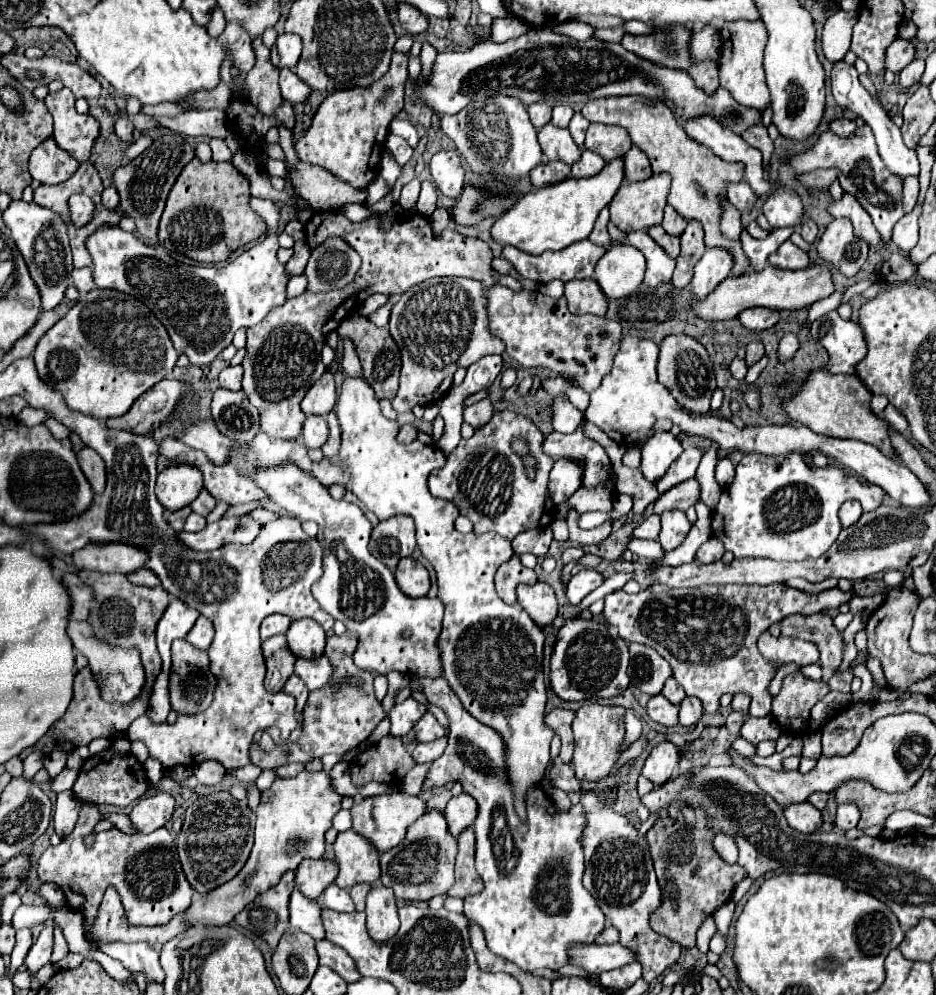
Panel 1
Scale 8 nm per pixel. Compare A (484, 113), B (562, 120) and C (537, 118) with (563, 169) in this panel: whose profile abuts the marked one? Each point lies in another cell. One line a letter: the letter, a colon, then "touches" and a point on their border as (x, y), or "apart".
A: touches (534, 166)
B: apart
C: apart

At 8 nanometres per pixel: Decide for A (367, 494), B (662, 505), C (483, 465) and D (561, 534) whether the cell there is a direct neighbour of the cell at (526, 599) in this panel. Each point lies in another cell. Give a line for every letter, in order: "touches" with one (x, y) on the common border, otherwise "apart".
A: touches (530, 616)
B: apart
C: apart
D: apart

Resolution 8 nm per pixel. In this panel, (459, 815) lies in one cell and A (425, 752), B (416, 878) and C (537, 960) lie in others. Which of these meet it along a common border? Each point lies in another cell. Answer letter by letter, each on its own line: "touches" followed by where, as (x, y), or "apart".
A: apart
B: touches (447, 826)
C: touches (476, 805)

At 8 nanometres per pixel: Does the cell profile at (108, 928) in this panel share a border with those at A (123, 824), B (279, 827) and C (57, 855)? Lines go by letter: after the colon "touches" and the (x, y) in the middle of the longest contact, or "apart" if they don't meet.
A: apart
B: touches (183, 921)
C: touches (125, 911)

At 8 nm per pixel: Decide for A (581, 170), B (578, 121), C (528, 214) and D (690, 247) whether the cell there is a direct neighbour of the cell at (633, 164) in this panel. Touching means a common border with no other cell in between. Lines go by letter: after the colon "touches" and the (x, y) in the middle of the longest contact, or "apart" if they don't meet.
A: apart
B: apart
C: touches (622, 169)
D: apart

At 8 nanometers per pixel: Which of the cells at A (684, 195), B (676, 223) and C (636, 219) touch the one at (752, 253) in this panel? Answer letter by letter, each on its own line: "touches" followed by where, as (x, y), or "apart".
A: touches (744, 253)
B: apart
C: apart

